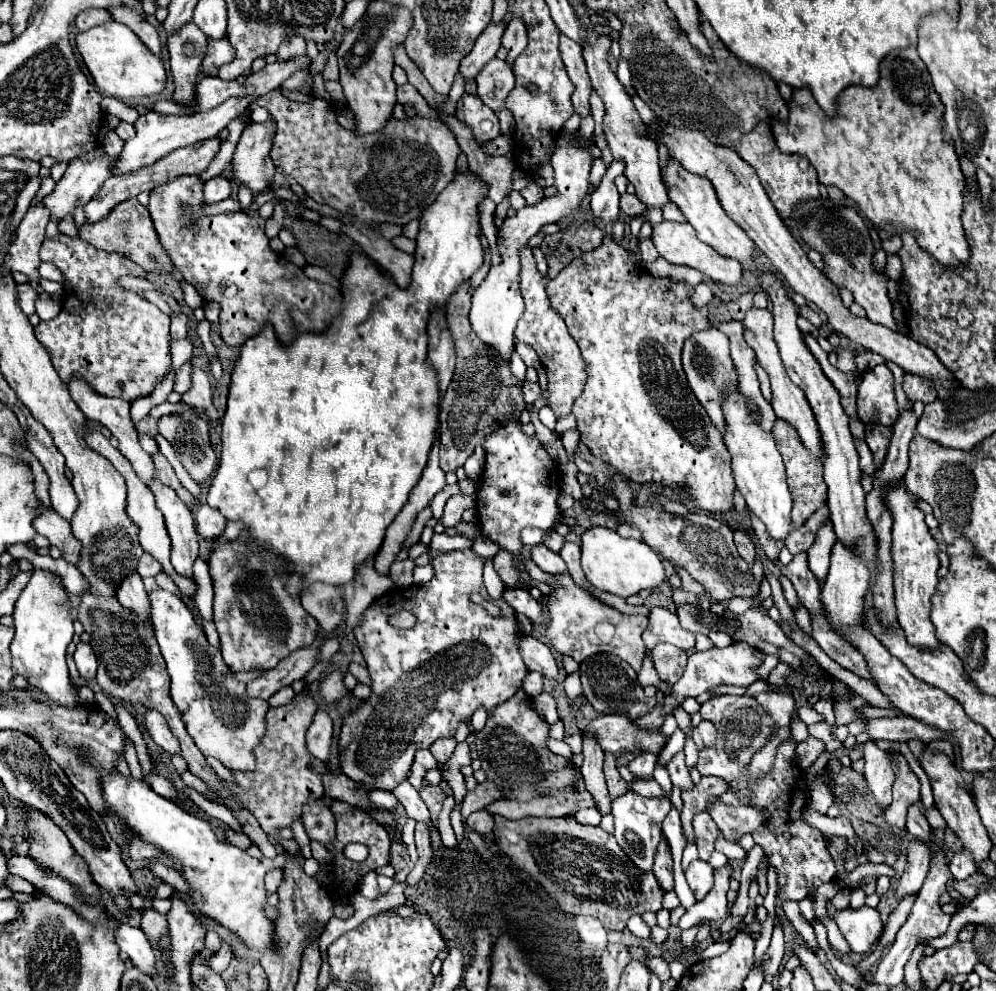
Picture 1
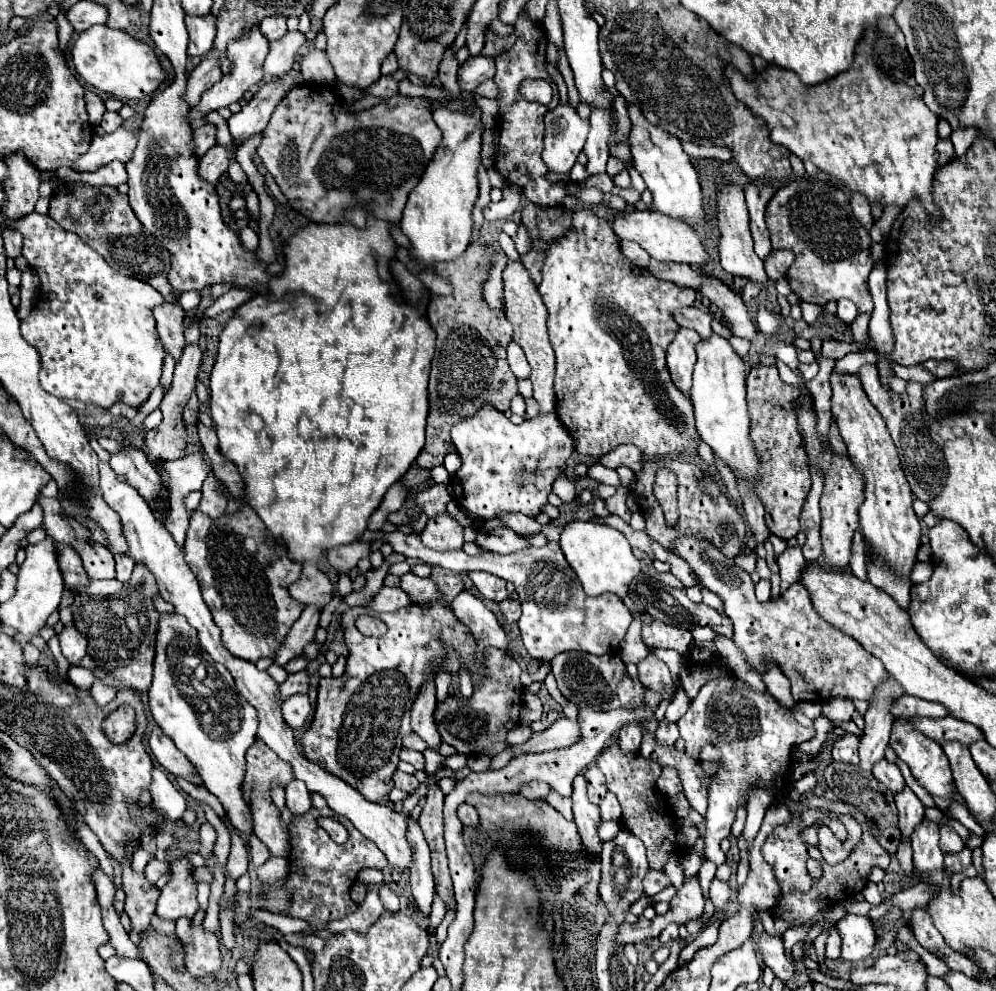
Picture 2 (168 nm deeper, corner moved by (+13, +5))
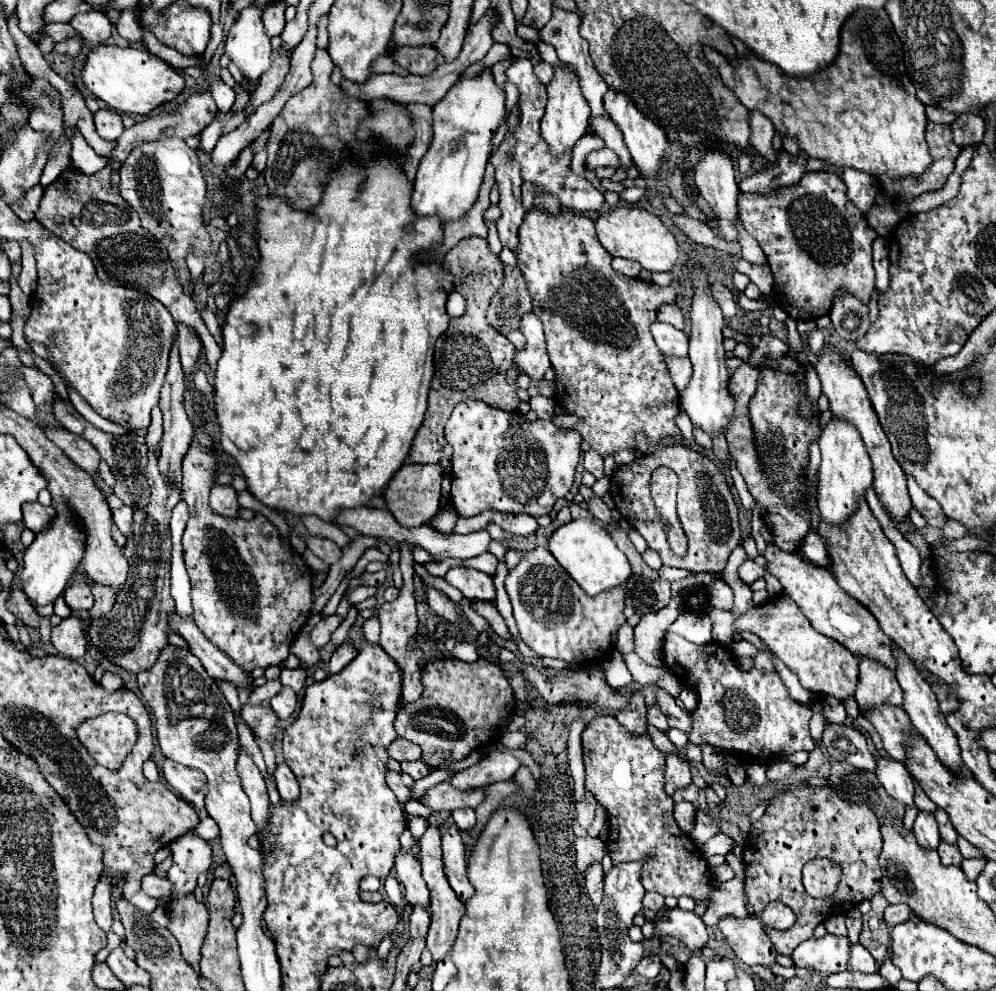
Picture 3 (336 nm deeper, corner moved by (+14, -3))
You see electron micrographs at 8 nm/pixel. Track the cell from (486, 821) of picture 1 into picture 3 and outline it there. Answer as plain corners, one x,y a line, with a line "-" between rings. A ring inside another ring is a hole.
457,809
451,813
451,817
461,831
475,827
475,811
473,809

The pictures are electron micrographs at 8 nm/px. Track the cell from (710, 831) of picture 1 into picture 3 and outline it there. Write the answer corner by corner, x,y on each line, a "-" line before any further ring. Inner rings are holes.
689,785
685,789
677,789
677,793
673,793
673,801
681,803
681,801
697,801
697,787

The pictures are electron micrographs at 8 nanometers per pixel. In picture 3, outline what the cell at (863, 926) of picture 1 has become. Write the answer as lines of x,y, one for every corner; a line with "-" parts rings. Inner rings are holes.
851,943
851,957
849,957
849,969
851,971
861,971
861,973
875,973
879,967
871,953
861,945
861,943

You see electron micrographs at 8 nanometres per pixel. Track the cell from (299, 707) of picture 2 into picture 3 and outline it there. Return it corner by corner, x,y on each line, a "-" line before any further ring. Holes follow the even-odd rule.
283,687
283,691
281,691
277,697
271,699
271,705
273,705
277,717
279,717
281,721
287,721
287,723
289,723
289,721
297,715
299,697
297,697
297,693
293,693
293,689
285,689
285,687

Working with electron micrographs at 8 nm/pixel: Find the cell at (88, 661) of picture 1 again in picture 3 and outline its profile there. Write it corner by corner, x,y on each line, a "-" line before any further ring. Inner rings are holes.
67,617
63,619
57,627
51,629
51,643
57,649
59,655
67,659
79,659
85,655
87,649
87,639
81,629
81,621
77,617

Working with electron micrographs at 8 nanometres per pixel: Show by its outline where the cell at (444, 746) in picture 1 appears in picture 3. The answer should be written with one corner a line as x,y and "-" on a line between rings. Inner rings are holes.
397,737
391,747
389,747
389,755
393,759
397,759
399,763
401,761
413,761
413,759
421,759
421,747
419,745
413,745
411,741
407,739
401,739

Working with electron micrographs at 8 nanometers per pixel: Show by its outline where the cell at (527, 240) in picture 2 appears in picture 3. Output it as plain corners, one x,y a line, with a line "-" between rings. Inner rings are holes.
535,209
533,213
527,213
519,227
519,247
515,257
533,297
533,313
545,327
547,353
555,369
555,403
567,413
581,417
573,429
583,437
583,453
593,449
601,457
607,457
621,449
637,449
637,433
647,437
649,447
657,447
665,439
679,439
681,431
675,423
675,417
679,415
679,393
649,329
657,321
657,309
677,301
675,287
659,287
613,271
611,255
597,241
595,223
589,217
571,211
563,211
557,217
537,213

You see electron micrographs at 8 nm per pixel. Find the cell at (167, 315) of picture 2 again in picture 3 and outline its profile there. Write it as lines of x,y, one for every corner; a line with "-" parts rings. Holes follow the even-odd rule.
177,337
173,341
171,347
171,355
169,355
169,369
167,369
167,377
163,383
163,391
161,391
161,409
163,409
163,441
161,441
161,469
165,469
165,473
169,473
169,477
177,477
177,481
181,481
181,461
193,441
193,425
183,409
183,397
185,387
183,387
183,369
181,369
181,361
179,361
179,343

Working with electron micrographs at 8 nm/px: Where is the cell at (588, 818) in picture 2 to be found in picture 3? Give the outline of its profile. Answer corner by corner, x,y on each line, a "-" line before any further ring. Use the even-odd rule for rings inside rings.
591,863
587,867
585,881
587,881
587,891
589,891
591,901
595,905
599,905
603,899
603,867
601,867
601,863

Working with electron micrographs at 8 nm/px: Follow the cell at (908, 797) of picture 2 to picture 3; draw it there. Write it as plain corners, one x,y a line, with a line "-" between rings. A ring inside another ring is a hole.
879,759
877,763
877,779
881,781
881,785
885,787
885,791
905,803
905,807
913,807
913,783
911,783
911,775
905,769
905,765
901,765
899,761
893,759

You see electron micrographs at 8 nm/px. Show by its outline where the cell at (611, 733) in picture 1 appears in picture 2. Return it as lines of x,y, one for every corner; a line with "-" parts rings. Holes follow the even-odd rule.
562,717
552,727
540,733
532,733
532,737
526,743
514,745
512,751
516,757
522,753
542,753
542,751
552,751
552,749
564,749
564,747
570,747
574,741
578,741
578,737
580,737
578,721

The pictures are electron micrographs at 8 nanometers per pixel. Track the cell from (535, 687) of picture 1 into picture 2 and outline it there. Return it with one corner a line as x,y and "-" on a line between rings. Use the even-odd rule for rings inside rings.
364,531
358,541
372,543
382,539
384,543
392,545
396,553
402,553
406,559
420,559
422,563
436,565
450,571
490,571
506,581
510,581
518,593
522,603
522,617
518,619
518,627
522,631
522,643
534,659
546,659
548,665
540,667
535,674
523,672
520,681
523,687
528,687
534,682
544,681
550,673
550,661
554,655
562,651
586,651
590,655
606,655
616,653
626,629
632,621
630,611
614,593
604,593
598,597
588,597
572,571
566,563
566,557
556,541
548,541
544,547
530,547
526,553
510,553
510,555
496,555
496,553
480,553
480,555
466,555
464,551
434,551
422,545
418,535
406,535
402,531

